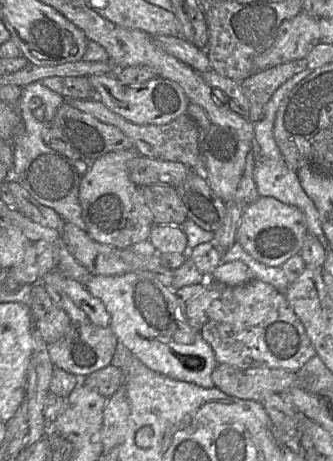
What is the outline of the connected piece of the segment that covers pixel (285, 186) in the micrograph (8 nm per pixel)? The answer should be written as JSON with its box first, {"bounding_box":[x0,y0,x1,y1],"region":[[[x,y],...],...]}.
{"bounding_box":[253,68,316,213],"region":[[[306,68],[301,72],[293,75],[282,85],[280,85],[264,107],[264,113],[261,119],[254,123],[255,143],[260,147],[261,154],[264,157],[264,160],[262,162],[257,161],[253,173],[259,196],[274,197],[277,200],[285,204],[295,206],[300,210],[307,209],[308,213],[314,212],[316,206],[313,200],[306,194],[306,192],[302,188],[296,171],[294,171],[284,160],[283,155],[275,141],[274,124],[278,108],[283,99],[288,95],[291,89],[302,79],[308,76],[311,71],[312,70],[310,70],[309,68]]]}

